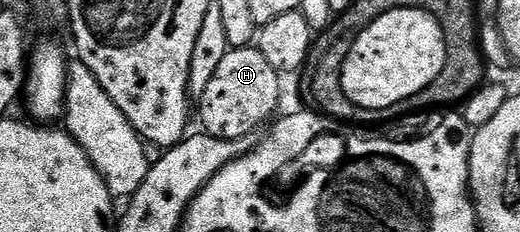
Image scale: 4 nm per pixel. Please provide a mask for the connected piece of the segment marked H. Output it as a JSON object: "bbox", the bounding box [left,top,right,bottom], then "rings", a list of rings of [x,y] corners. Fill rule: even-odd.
{"bbox":[197,48,281,142],"rings":[[[257,48],[228,49],[225,60],[217,67],[209,88],[197,100],[202,129],[214,136],[235,142],[239,138],[254,135],[254,130],[276,117],[279,106],[279,82],[281,76],[265,61]]]}

